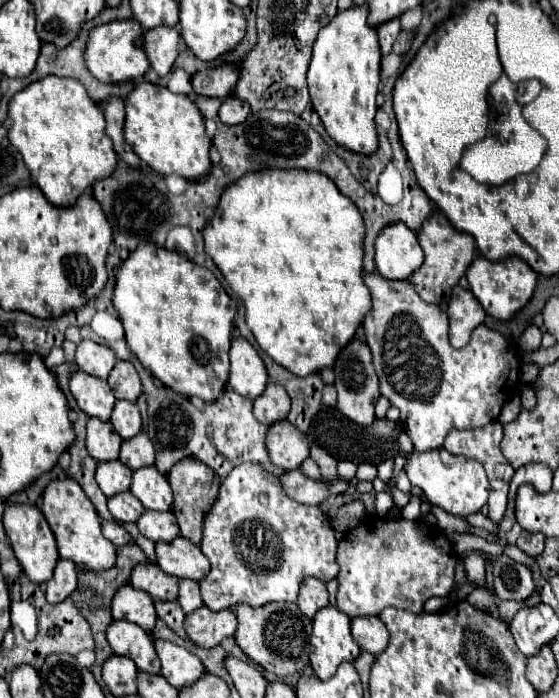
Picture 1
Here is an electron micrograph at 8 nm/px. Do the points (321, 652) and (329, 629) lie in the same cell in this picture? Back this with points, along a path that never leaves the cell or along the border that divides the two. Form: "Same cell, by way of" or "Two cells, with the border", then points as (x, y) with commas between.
Same cell, by way of (323, 650)

